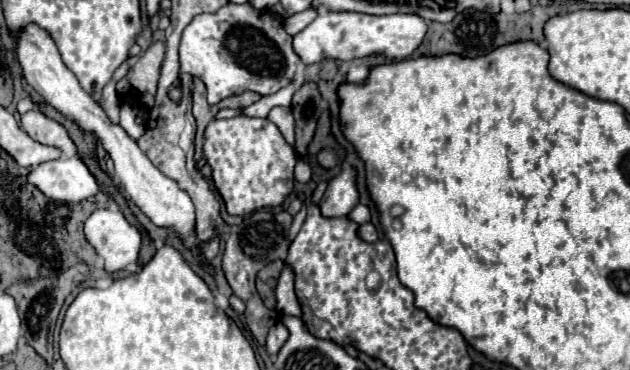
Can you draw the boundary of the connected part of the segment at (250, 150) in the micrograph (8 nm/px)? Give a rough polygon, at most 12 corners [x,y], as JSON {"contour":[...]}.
{"contour":[[214,119],[204,155],[230,215],[278,207],[296,153],[270,119]]}

